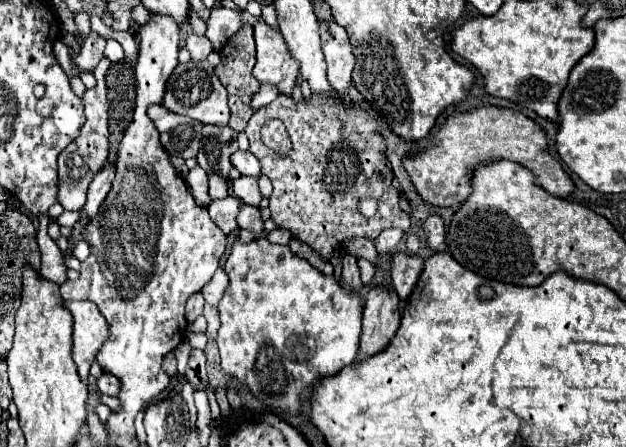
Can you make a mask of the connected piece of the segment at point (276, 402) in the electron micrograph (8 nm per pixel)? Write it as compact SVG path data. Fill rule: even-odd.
M266 238L250 244L240 244L236 240L224 266L230 276L230 284L218 304L222 326L216 338L222 370L246 384L268 410L280 416L296 416L302 406L300 392L306 386L334 376L338 370L354 362L360 340L362 302L350 294L350 290L342 288L334 276L324 276L312 268L308 260L292 254L288 246L270 244Z

